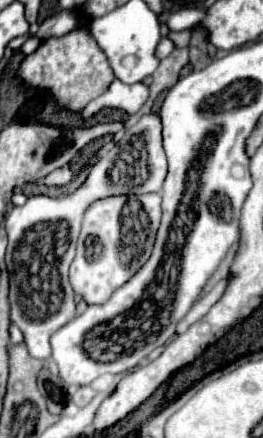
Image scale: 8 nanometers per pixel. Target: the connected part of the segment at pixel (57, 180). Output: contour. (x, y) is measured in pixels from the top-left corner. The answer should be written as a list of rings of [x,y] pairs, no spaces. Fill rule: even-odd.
[[[60,167],[60,169],[52,171],[50,175],[46,175],[46,177],[42,179],[42,183],[44,183],[44,185],[66,185],[66,183],[72,181],[72,177],[74,177],[74,173],[72,173],[68,167]]]

